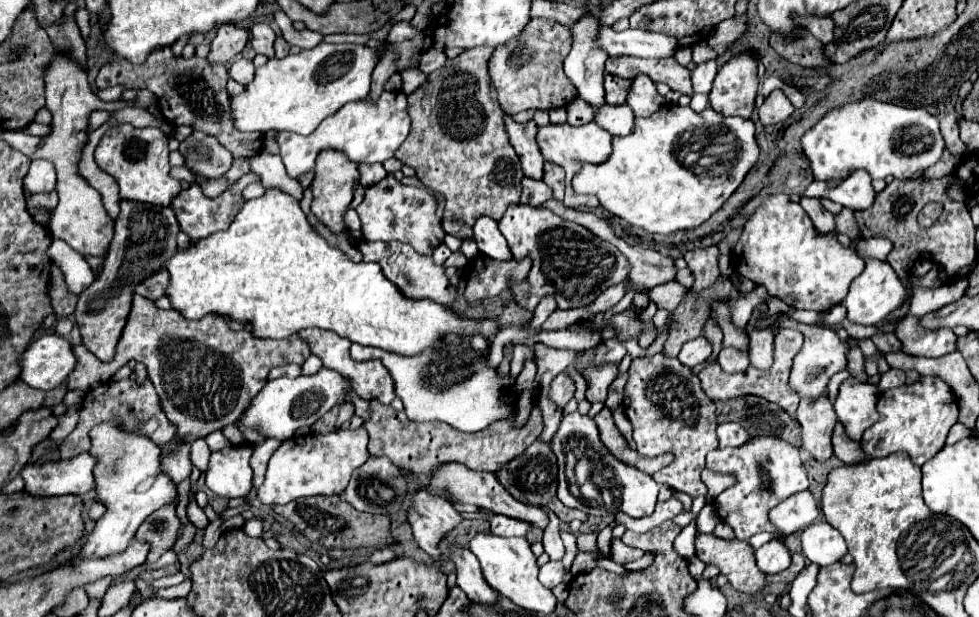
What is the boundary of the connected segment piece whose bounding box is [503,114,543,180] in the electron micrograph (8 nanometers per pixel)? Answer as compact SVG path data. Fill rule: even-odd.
M505 114L503 120L505 120L507 134L509 134L509 142L511 142L511 146L515 148L515 152L521 160L525 176L539 180L543 176L543 156L541 156L539 146L535 142L537 124L533 120L519 124L509 114Z

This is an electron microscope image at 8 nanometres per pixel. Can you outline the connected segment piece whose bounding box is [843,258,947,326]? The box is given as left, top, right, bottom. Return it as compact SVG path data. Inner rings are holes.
M865 260L865 270L851 282L849 286L849 294L845 298L845 308L847 308L847 320L853 324L863 324L863 326L875 326L879 322L883 322L891 312L899 310L899 306L903 306L903 302L907 302L913 294L915 288L937 288L941 284L947 282L947 272L941 266L931 268L927 274L923 276L913 276L911 282L903 282L901 278L897 278L895 270L881 260Z

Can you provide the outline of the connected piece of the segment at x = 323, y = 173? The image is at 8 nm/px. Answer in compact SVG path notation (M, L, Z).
M323 150L317 158L317 166L315 166L315 180L313 180L313 204L311 210L317 216L319 222L323 222L333 234L341 234L347 230L345 222L343 222L343 214L351 204L353 198L353 186L359 180L359 172L357 172L357 164L351 164L351 160L335 150Z

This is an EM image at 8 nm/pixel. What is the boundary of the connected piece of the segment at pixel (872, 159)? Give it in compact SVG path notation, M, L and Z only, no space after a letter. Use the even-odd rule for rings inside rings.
M865 98L859 102L849 102L841 108L831 110L817 126L807 130L801 138L803 152L811 162L811 170L815 180L829 180L829 178L843 178L849 170L867 170L871 178L899 178L907 180L913 178L919 170L925 170L941 160L945 150L945 140L939 132L939 122L923 108L903 108L889 102L879 102L873 98Z

